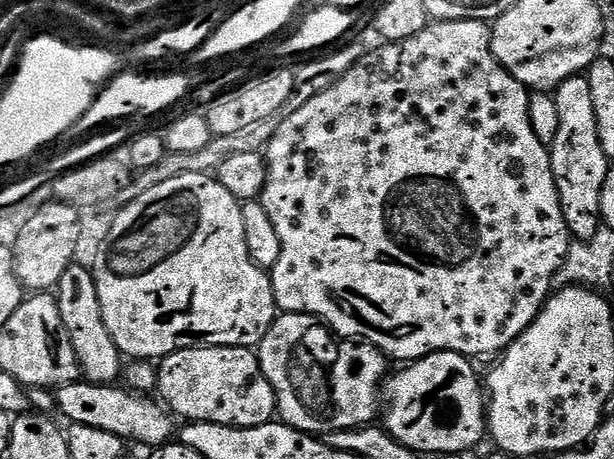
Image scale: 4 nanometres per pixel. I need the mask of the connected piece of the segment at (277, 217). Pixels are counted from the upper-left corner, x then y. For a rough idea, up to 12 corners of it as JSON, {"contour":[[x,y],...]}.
{"contour":[[483,20],[282,119],[282,313],[504,353],[571,243]]}

